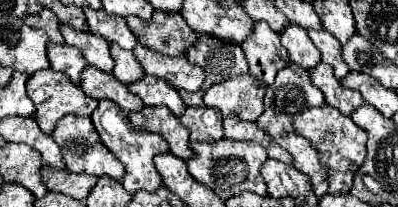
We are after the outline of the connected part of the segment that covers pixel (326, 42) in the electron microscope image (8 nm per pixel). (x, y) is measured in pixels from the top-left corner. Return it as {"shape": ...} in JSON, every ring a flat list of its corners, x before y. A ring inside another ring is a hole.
{"shape":[[307,30,307,34,313,40,313,44,319,48,321,60,333,66,335,78,343,78,349,72,349,66,341,56,341,44,337,42,337,38,333,38,333,34,329,34,327,30]]}

